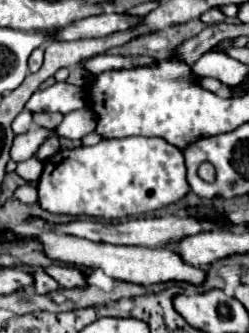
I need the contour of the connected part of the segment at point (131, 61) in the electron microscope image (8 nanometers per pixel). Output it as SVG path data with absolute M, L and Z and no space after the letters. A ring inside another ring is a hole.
M97 55L91 57L83 63L83 67L91 73L103 73L103 71L111 71L111 69L123 69L123 67L135 67L135 65L151 65L153 59L151 57L113 57L113 55Z

